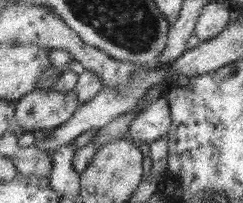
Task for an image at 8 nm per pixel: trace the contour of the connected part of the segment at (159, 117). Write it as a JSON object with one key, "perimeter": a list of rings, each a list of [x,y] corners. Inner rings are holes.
{"perimeter":[[[160,99],[145,106],[145,109],[132,120],[126,138],[139,144],[148,144],[165,137],[170,130],[171,118],[168,99]]]}

